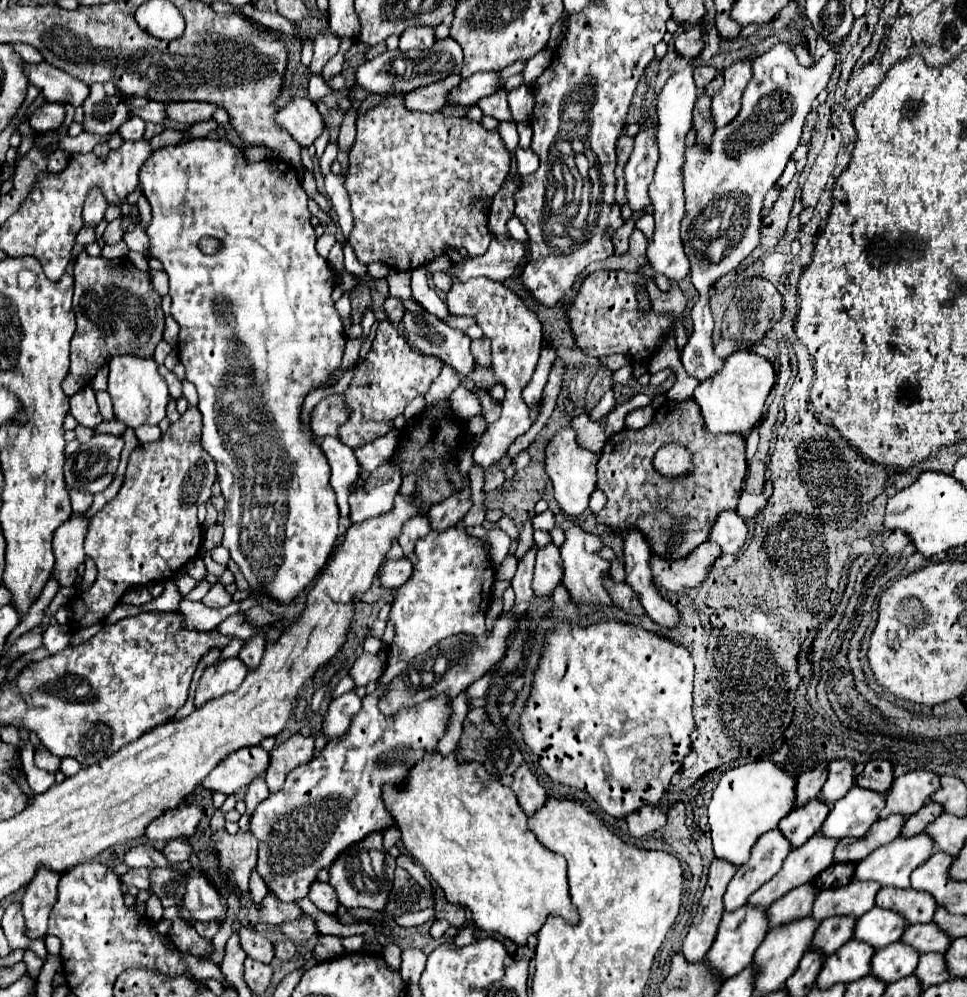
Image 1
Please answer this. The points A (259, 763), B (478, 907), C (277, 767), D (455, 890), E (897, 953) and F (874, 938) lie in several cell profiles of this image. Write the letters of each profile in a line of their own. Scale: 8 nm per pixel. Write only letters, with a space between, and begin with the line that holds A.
A
B D
C
E
F

